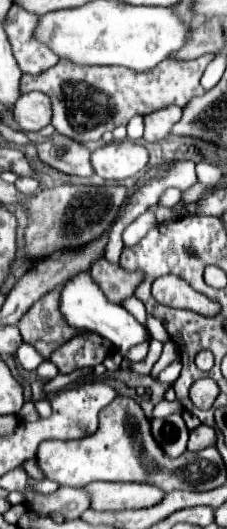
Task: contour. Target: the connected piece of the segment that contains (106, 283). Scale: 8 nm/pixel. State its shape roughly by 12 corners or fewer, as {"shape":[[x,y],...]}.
{"shape":[[104,255],[88,267],[112,303],[134,295],[142,273],[130,273]]}

